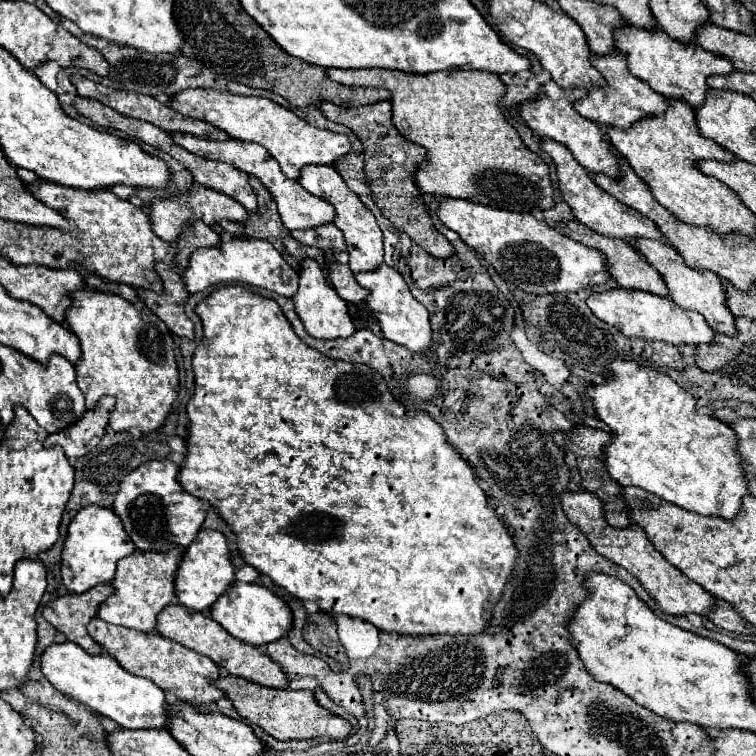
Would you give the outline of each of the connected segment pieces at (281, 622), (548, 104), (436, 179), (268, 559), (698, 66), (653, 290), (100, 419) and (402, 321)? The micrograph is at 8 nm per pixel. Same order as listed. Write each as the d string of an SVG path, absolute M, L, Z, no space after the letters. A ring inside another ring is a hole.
M235 582L211 608L211 616L237 640L253 644L253 646L263 646L271 644L273 640L279 640L287 636L293 628L293 614L291 608L277 598L273 592L269 592L263 586L257 584L243 584Z
M549 80L547 86L543 86L541 96L537 96L533 102L529 100L529 102L521 104L521 116L539 138L551 138L551 140L567 146L573 152L573 156L579 160L579 164L583 168L587 168L589 172L593 172L593 174L603 172L609 178L619 178L621 176L621 158L611 150L607 132L599 124L583 118L573 108L573 104L577 100L583 100L585 96L587 96L585 88L565 90L565 88L557 86L553 80Z
M329 68L327 74L345 86L373 86L393 94L393 124L401 136L427 148L429 154L427 162L417 170L417 186L421 192L467 198L513 212L539 212L555 206L549 166L523 144L499 108L499 100L507 90L497 74L475 70L405 74L399 70L337 68Z
M223 286L201 300L195 310L203 320L203 340L193 354L195 394L187 404L189 438L179 482L189 494L207 500L231 526L237 534L243 560L261 574L267 574L297 600L315 602L321 612L329 612L331 616L361 618L389 634L477 636L485 632L491 620L491 610L501 600L505 584L515 568L517 546L505 528L503 518L489 506L489 498L479 486L471 464L449 444L441 424L437 424L425 410L407 410L393 398L387 382L379 372L373 372L373 368L327 358L303 344L275 300L243 286Z
M623 26L617 30L617 48L627 54L629 70L635 78L647 82L657 94L669 100L685 100L691 108L699 108L705 104L707 96L707 78L709 76L725 76L735 68L729 60L723 60L711 52L705 52L699 44L685 46L677 40L671 40L663 30L637 30L633 26Z
M567 222L561 228L561 232L565 236L569 236L569 238L581 242L581 244L585 244L585 246L591 246L591 248L603 252L605 258L607 258L607 264L609 264L609 272L611 272L611 276L617 280L617 284L621 288L627 288L627 290L645 290L649 294L657 294L657 296L669 298L669 290L667 290L667 284L661 278L661 274L649 262L645 262L645 258L641 256L641 252L637 252L637 248L633 248L631 244L621 242L621 240L611 240L607 236L601 236L601 234L593 232L591 228L585 228L581 222Z
M105 396L99 402L101 404L97 404L95 410L87 410L85 416L79 422L75 422L73 426L69 426L67 430L49 434L43 442L45 448L61 446L69 460L81 458L87 452L91 452L95 448L95 444L99 444L101 436L105 434L105 428L109 424L109 414L115 408L113 396Z
M381 264L379 270L375 272L359 272L355 274L357 282L369 290L367 296L367 304L373 310L375 318L381 324L383 336L395 344L405 346L407 350L411 350L413 354L421 354L431 346L431 336L433 336L433 326L429 320L429 312L425 310L425 306L421 302L417 302L409 290L409 286L405 284L405 278L393 270L387 264Z

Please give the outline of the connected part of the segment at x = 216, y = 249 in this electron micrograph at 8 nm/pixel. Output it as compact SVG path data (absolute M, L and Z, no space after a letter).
M223 240L219 246L201 248L191 254L189 268L183 276L185 286L191 294L207 290L217 284L249 284L255 288L265 288L269 292L293 298L297 292L299 274L283 260L283 256L267 240Z

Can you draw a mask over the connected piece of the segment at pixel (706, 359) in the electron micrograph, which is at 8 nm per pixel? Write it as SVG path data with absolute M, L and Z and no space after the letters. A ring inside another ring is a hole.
M717 334L717 342L713 344L701 344L697 346L697 364L705 372L717 372L723 366L727 366L731 360L735 360L745 350L743 342L739 342L737 336L723 336Z

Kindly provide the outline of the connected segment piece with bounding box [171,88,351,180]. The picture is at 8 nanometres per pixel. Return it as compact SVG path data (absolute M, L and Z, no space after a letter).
M205 88L183 90L173 98L173 110L189 116L205 120L221 130L225 130L231 138L243 142L257 142L267 148L267 152L279 162L283 174L291 180L299 180L303 166L331 166L341 156L351 152L349 138L345 134L333 134L329 130L319 130L295 116L291 110L275 104L267 98L255 96L237 96L231 92L217 92Z

